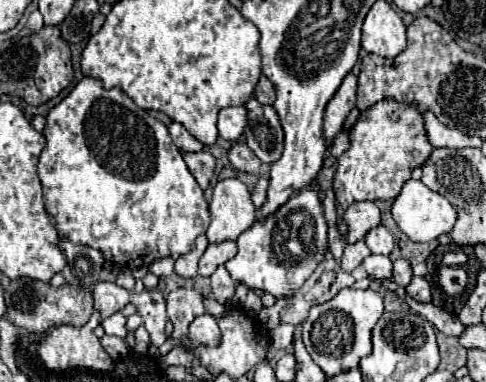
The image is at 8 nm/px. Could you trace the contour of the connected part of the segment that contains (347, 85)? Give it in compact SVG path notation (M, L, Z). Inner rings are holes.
M348 73L342 81L342 85L338 87L338 91L334 93L334 99L330 99L330 103L326 105L326 115L324 115L324 135L326 135L326 145L330 147L334 137L342 131L342 123L346 119L346 115L354 109L354 101L356 101L356 85L358 79L356 75Z

